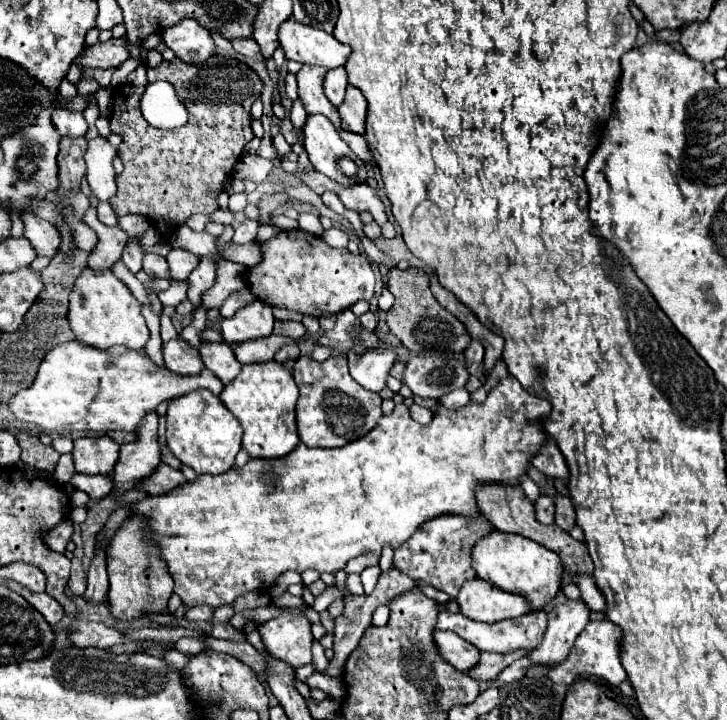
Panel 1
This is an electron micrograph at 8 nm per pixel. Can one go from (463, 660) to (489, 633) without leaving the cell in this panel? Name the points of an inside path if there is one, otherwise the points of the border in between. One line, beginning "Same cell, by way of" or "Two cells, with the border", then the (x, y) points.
Two cells, with the border (436, 629), (455, 632), (460, 638), (465, 638), (470, 644), (481, 650), (481, 652)

